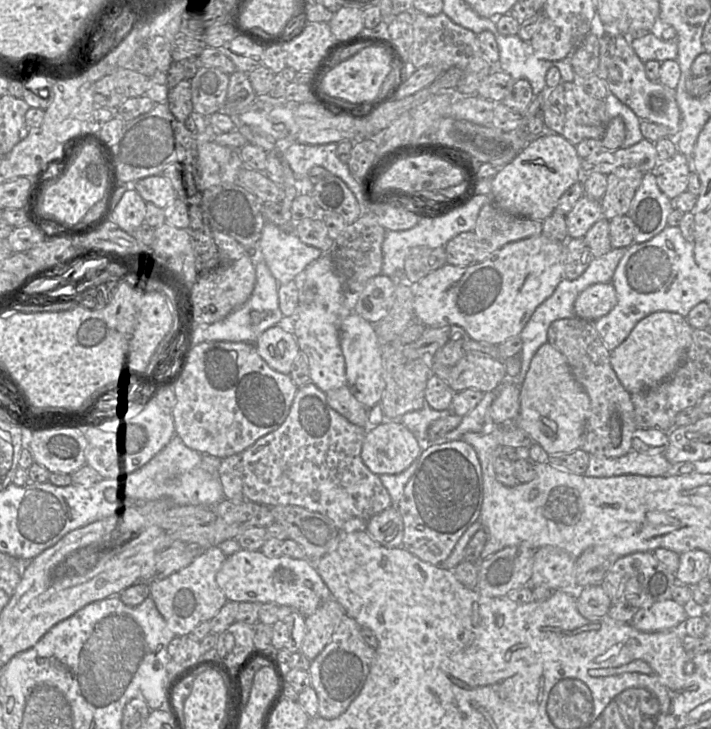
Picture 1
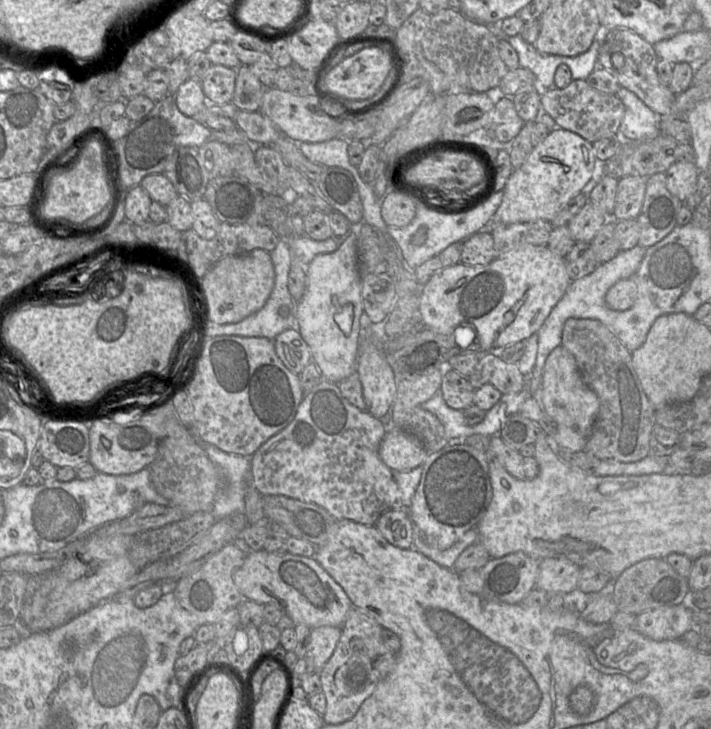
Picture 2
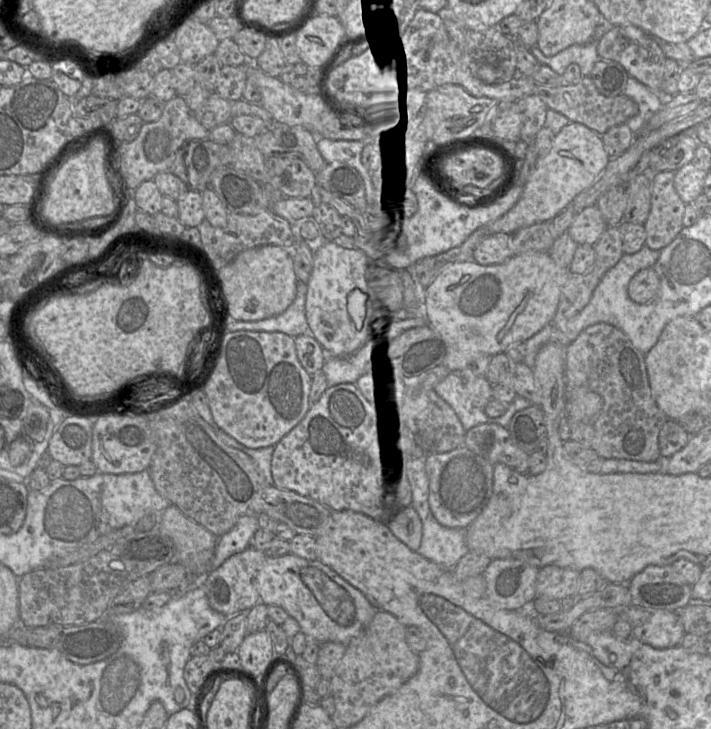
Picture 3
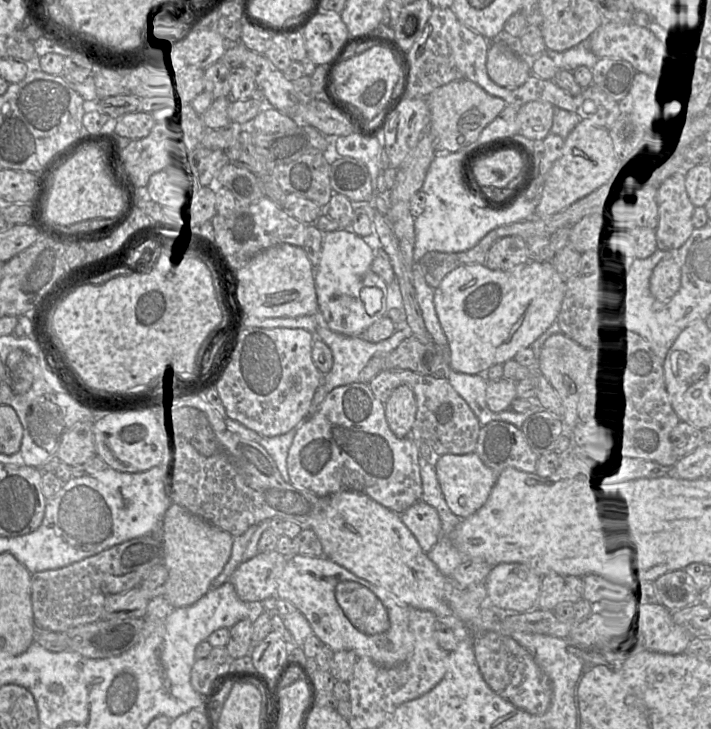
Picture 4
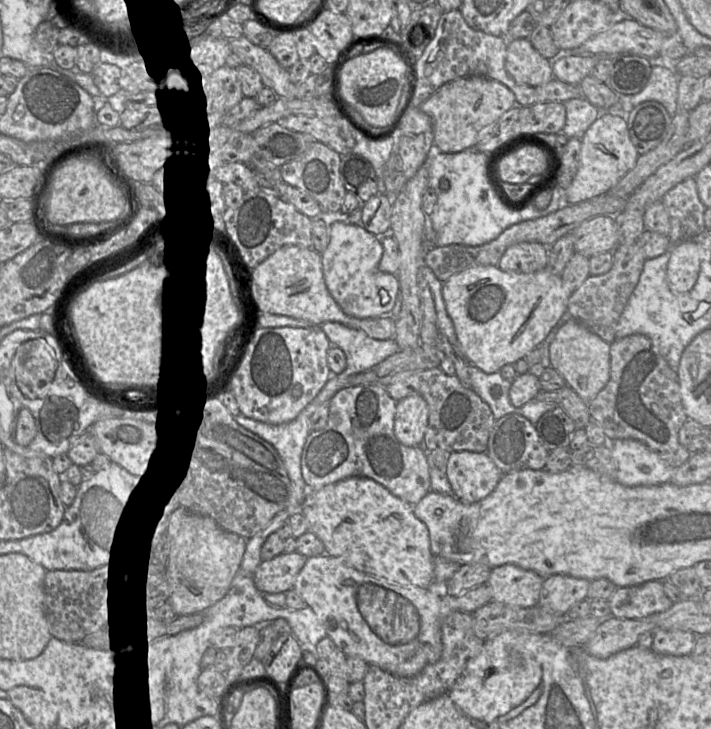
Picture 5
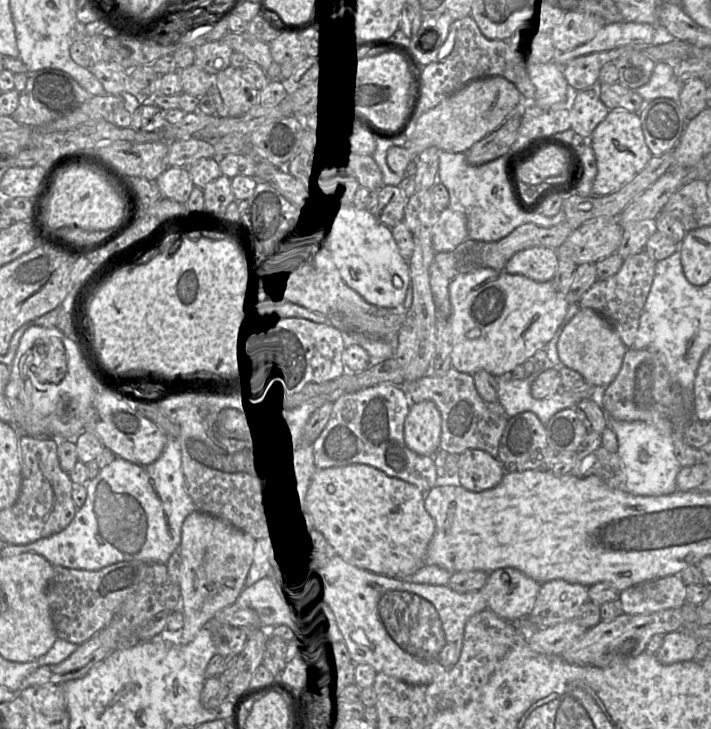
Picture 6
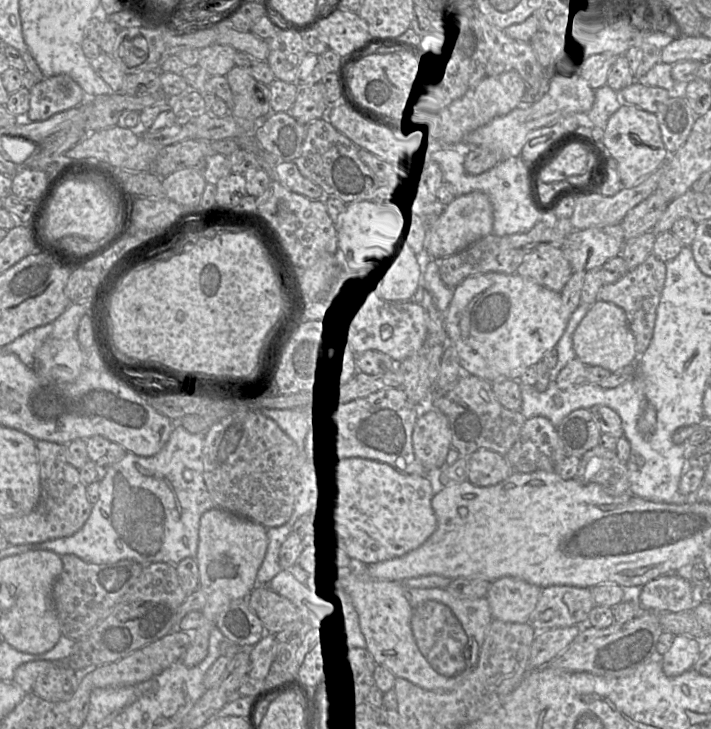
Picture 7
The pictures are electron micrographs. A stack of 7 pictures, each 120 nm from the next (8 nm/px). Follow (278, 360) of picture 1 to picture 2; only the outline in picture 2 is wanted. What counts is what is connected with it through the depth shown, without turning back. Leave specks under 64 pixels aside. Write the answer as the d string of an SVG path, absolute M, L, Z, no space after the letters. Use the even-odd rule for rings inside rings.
M287 329L273 341L276 354L293 374L299 375L305 366L312 362L311 351L297 329Z

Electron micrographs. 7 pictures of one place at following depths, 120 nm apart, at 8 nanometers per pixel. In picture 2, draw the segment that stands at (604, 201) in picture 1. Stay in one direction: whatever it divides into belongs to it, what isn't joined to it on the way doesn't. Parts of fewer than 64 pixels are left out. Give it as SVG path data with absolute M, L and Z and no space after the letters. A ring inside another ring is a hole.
M626 176L618 179L616 202L610 220L637 219L644 201L647 178Z

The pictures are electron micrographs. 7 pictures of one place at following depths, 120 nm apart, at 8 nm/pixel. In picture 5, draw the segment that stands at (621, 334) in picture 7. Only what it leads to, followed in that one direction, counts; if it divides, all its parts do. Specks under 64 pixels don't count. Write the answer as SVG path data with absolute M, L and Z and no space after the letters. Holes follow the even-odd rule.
M576 320L563 325L549 346L551 368L557 371L585 403L606 386L610 378L610 344Z

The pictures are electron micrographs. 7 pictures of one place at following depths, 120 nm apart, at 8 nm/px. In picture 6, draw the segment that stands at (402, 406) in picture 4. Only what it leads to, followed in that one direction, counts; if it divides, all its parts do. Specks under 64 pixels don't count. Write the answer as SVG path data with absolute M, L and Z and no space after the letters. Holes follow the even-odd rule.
M432 402L412 404L404 421L406 446L418 455L434 456L439 450L441 416Z

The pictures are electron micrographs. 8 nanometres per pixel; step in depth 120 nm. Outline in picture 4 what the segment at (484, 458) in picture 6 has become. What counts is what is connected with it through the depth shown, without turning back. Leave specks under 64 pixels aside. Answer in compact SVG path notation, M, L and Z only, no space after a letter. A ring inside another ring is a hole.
M475 452L441 455L435 469L448 507L461 519L471 516L484 506L498 476L498 473L488 467Z

